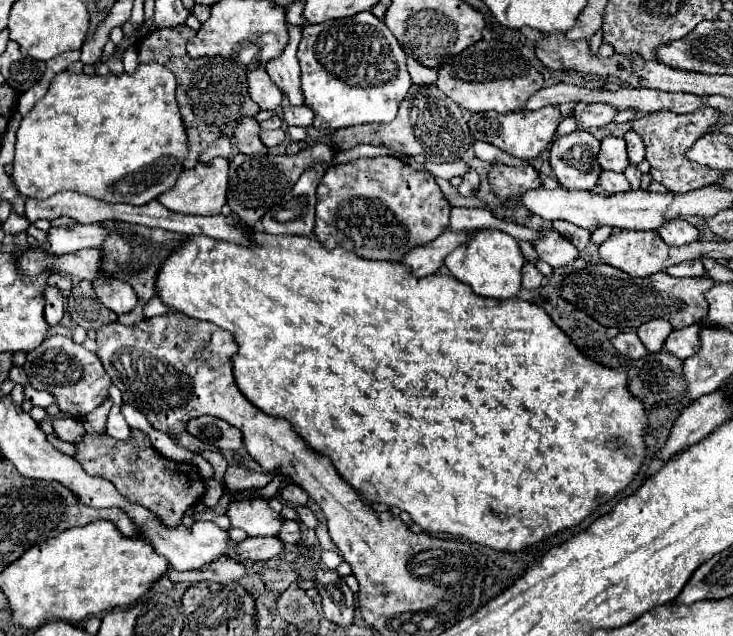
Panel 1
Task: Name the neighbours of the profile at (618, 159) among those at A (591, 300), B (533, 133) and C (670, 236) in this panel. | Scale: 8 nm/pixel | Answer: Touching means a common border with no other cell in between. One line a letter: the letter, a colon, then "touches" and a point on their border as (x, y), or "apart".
A: apart
B: apart
C: apart

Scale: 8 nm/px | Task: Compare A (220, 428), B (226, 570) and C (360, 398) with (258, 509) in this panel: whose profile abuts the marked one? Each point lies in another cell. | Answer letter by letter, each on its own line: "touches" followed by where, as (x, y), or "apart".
A: apart
B: apart
C: apart

